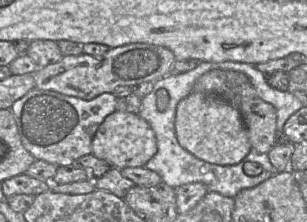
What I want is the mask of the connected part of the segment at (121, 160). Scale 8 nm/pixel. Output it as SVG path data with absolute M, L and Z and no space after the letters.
M116 110L108 115L96 131L92 154L105 160L111 168L144 167L157 152L157 140L149 123L138 114Z

